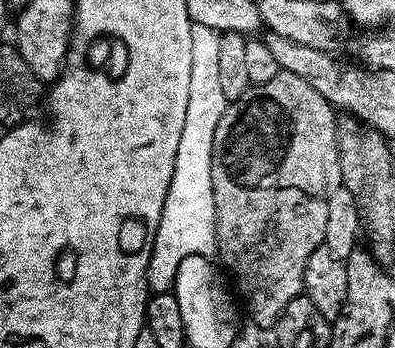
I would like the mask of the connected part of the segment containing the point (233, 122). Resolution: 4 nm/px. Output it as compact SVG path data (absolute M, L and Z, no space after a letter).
M281 70L276 74L276 78L251 86L239 100L227 103L226 113L220 118L220 126L216 126L216 138L212 150L212 198L216 206L214 215L216 256L221 267L228 273L229 279L240 297L240 304L245 315L247 312L260 327L266 328L266 330L273 329L284 306L288 306L288 302L292 302L292 298L303 295L302 283L304 282L304 270L308 266L308 258L312 258L312 250L321 248L326 243L324 226L328 226L328 202L330 195L342 182L337 152L337 128L336 109L323 98L320 90L312 90L312 86L308 86L308 82L304 82L304 78Z

